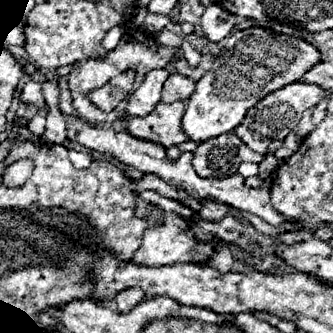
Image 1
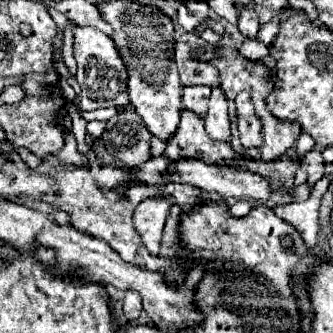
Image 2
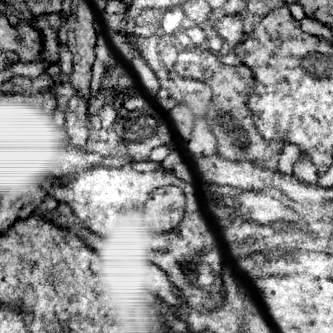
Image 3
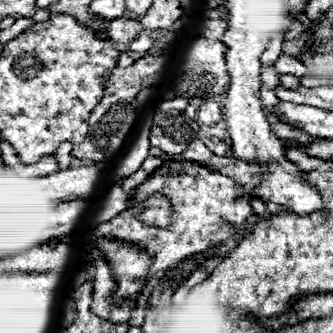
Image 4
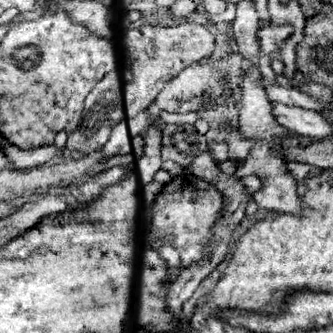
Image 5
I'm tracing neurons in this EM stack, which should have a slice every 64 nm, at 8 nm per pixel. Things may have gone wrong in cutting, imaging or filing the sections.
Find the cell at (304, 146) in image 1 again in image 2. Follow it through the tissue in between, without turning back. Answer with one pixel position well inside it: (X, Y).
(32, 124)

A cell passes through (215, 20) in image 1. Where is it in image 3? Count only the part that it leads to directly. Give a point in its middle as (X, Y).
(172, 22)

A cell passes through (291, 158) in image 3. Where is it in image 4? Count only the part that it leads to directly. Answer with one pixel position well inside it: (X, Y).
(63, 155)

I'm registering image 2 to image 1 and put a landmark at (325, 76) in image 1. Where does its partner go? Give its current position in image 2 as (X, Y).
(75, 8)

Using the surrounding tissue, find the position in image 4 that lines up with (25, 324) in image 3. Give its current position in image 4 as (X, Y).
(303, 325)

